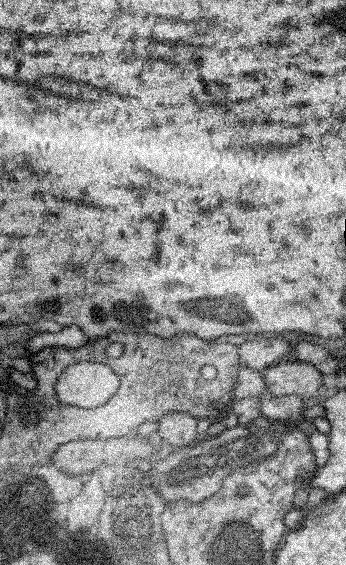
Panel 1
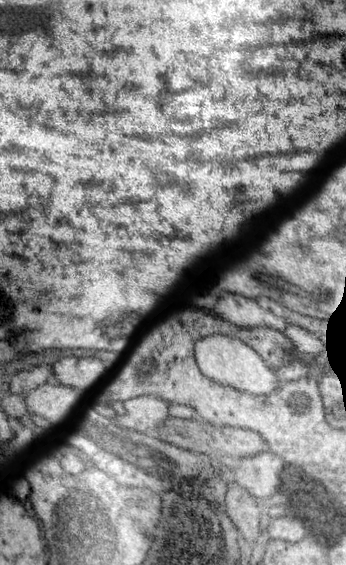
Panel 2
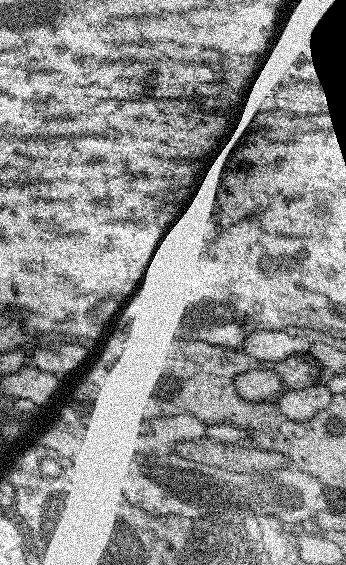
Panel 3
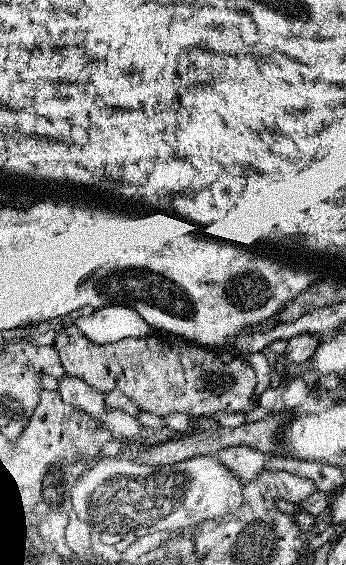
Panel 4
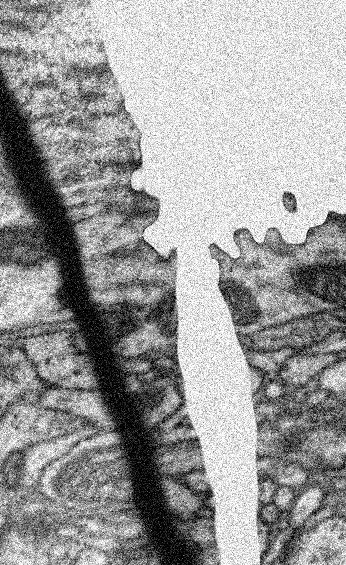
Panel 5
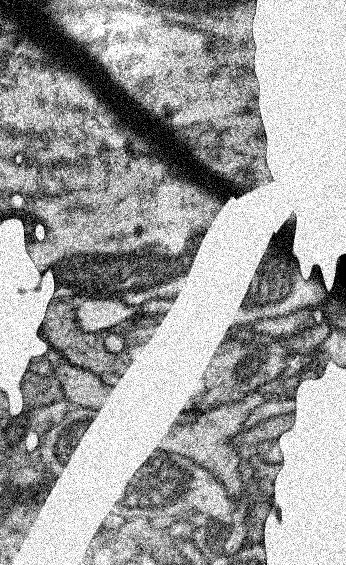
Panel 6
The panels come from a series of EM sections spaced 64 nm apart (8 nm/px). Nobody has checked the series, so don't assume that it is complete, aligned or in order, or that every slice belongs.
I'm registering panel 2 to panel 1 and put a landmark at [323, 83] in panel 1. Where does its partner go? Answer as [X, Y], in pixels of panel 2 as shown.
[37, 88]

